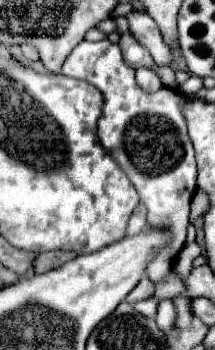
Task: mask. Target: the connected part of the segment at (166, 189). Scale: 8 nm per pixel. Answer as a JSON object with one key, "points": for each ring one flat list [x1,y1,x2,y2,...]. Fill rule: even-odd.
{"points":[[83,40,77,44,63,64,63,74,85,80,103,94,105,108,97,120,99,140,137,188,141,202,147,206,147,226,171,232,169,242,147,266,149,280,159,282,169,274,177,254,185,244,191,198,197,190,195,152,183,118,183,106,187,98,171,88,161,88,157,92,141,90,135,80,135,68,127,66,119,44,109,40]]}

